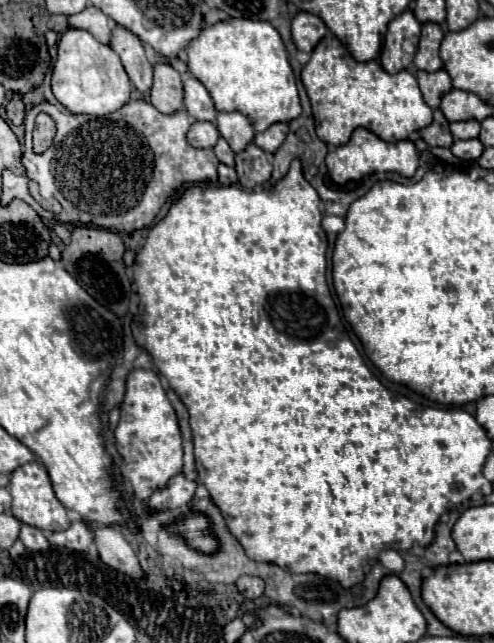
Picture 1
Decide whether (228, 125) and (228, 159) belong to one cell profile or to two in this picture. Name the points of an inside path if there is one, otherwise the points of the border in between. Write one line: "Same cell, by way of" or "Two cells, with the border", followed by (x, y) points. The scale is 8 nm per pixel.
Two cells, with the border (220, 138), (225, 139), (225, 141), (229, 143), (231, 149), (233, 149), (233, 151), (236, 154)

